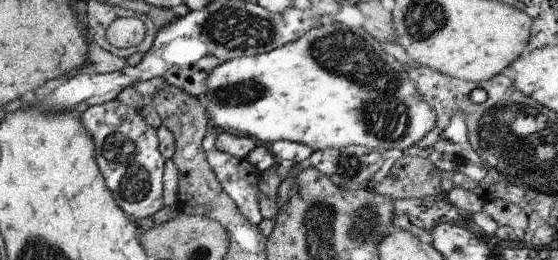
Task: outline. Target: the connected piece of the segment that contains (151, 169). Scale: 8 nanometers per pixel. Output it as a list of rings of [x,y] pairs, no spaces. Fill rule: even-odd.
[[[118,99],[92,105],[80,118],[87,131],[96,138],[95,154],[100,154],[100,170],[112,186],[116,202],[134,218],[148,218],[162,208],[162,170],[164,156],[159,149],[156,129],[146,124],[138,109],[122,104]]]

